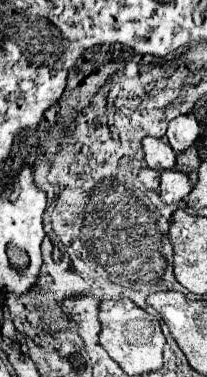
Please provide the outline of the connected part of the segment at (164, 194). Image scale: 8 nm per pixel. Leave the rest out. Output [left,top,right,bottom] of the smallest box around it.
[159,169,191,203]

